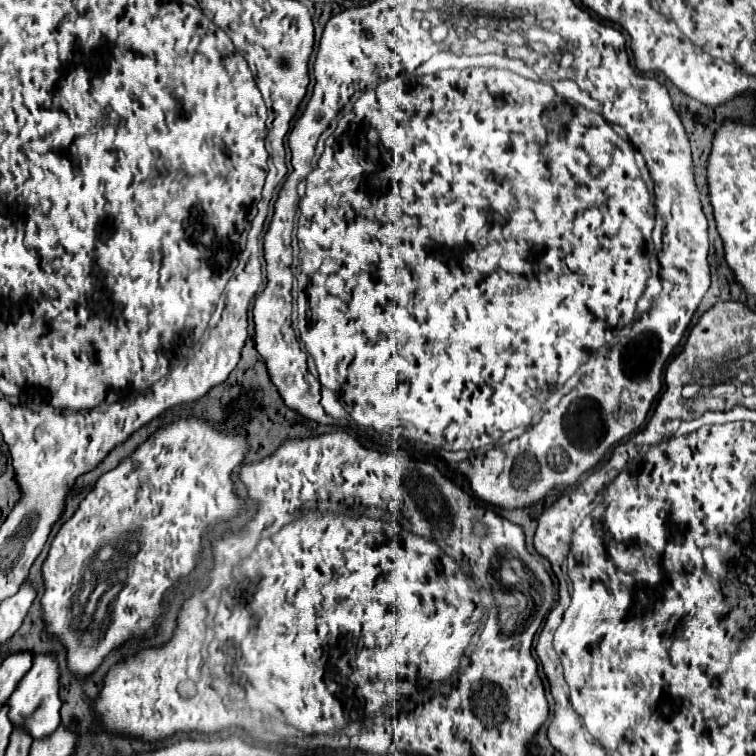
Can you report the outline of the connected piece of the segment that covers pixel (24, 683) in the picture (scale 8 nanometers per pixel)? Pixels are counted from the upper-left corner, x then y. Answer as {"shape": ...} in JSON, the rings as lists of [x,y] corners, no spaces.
{"shape":[[[40,652],[34,656],[34,664],[28,670],[28,674],[20,680],[18,688],[12,692],[8,704],[10,704],[10,720],[14,726],[26,728],[32,738],[42,738],[54,732],[60,724],[60,696],[58,696],[58,680],[60,680],[60,668],[56,654]]]}

